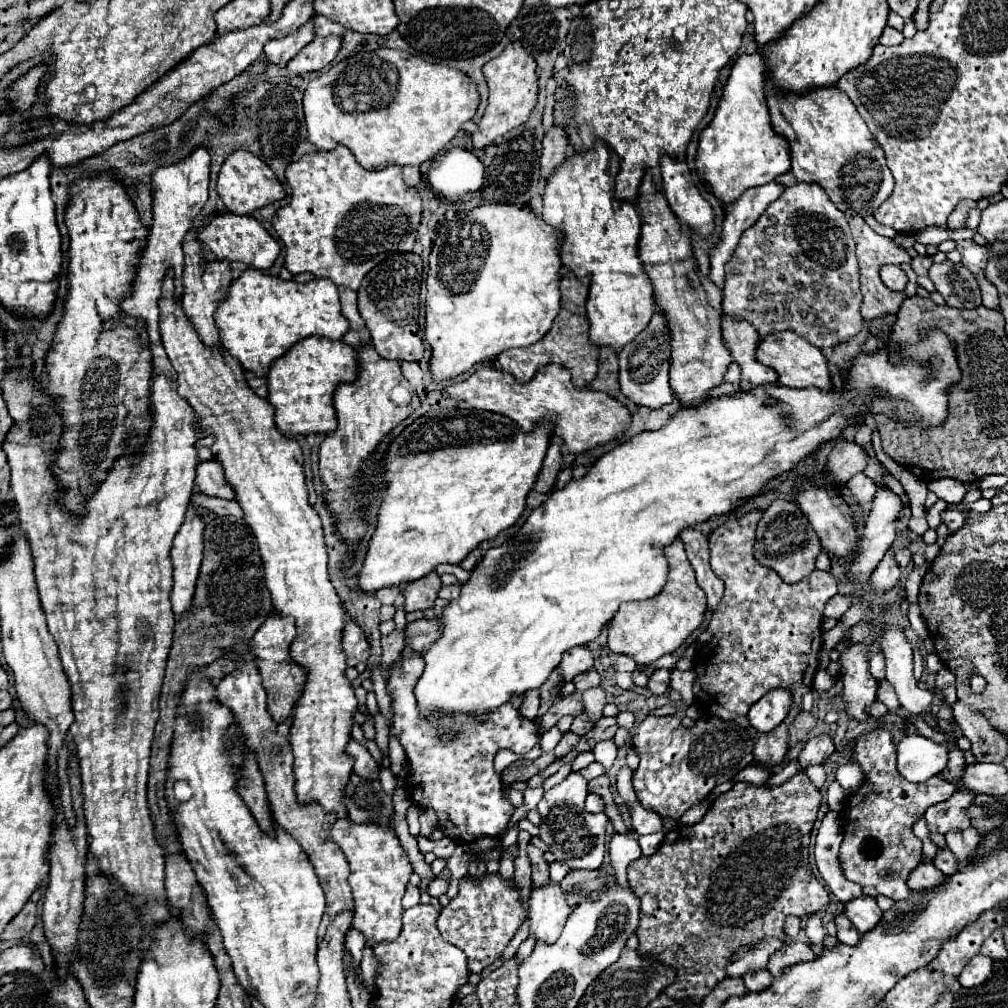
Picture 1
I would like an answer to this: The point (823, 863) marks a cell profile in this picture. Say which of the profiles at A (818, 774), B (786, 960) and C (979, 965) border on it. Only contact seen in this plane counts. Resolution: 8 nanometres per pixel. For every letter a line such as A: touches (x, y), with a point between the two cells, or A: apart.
A: apart
B: apart
C: apart

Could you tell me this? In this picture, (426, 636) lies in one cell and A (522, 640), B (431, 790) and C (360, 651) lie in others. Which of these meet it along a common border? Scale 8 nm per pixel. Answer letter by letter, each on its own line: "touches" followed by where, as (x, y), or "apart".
A: touches (438, 636)
B: touches (415, 653)
C: apart

